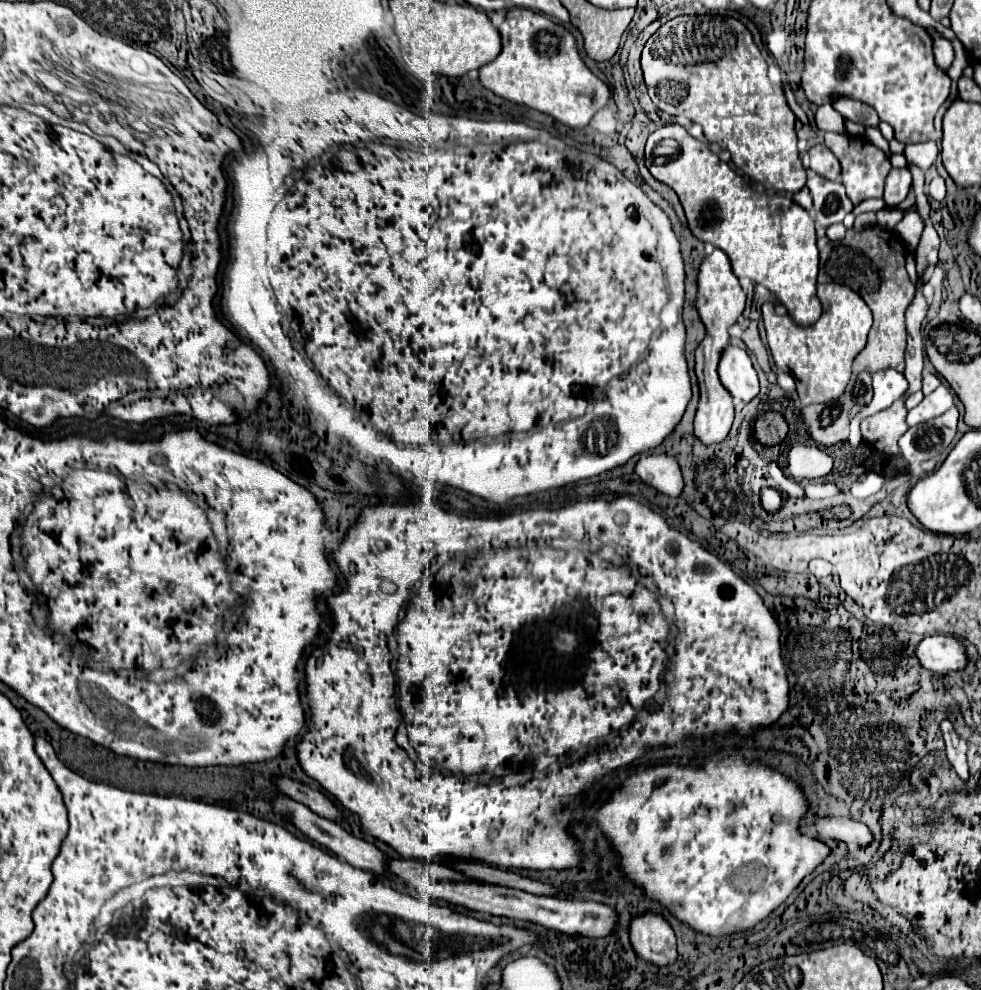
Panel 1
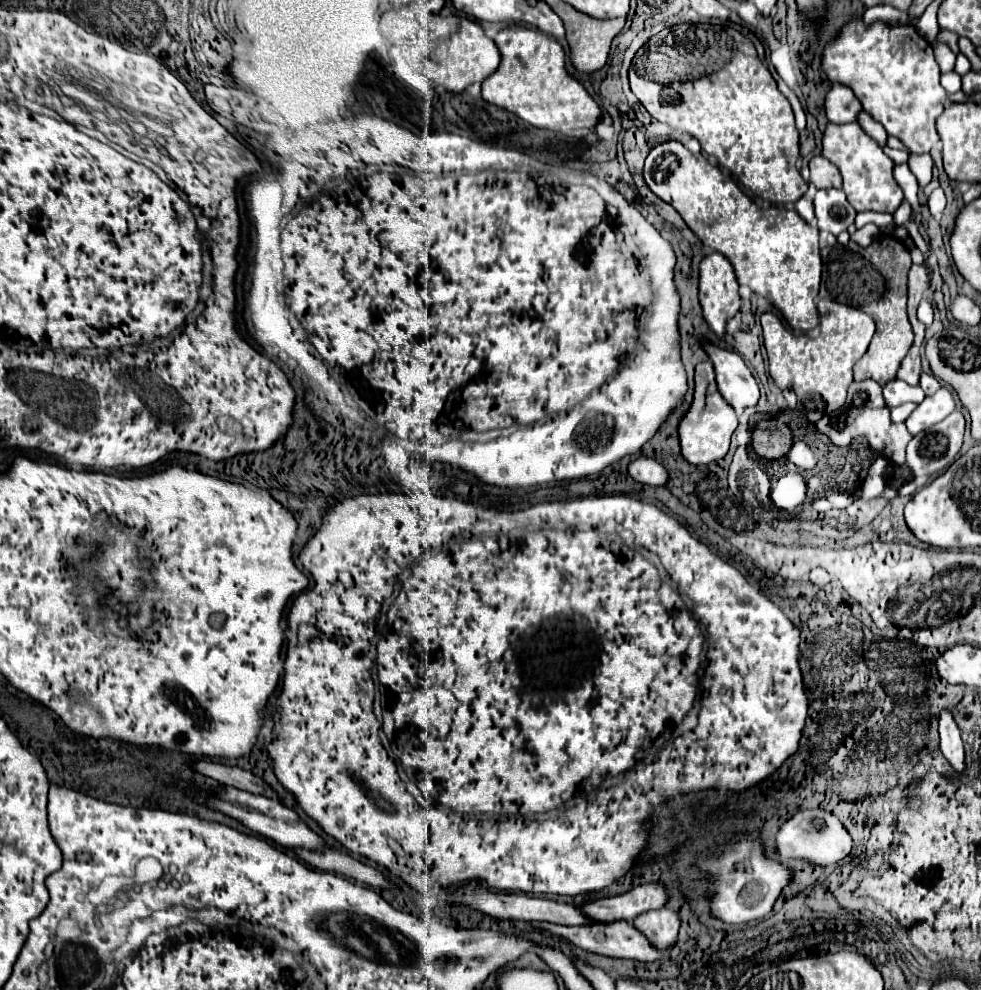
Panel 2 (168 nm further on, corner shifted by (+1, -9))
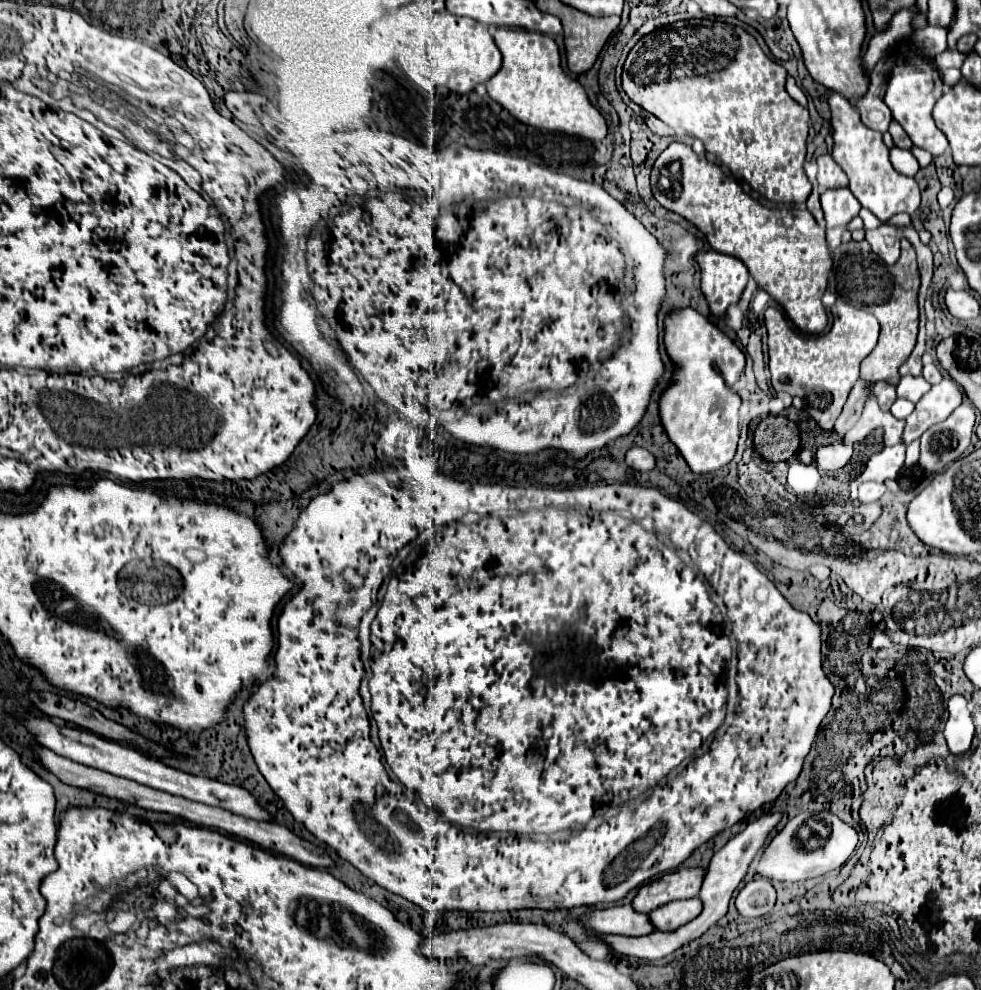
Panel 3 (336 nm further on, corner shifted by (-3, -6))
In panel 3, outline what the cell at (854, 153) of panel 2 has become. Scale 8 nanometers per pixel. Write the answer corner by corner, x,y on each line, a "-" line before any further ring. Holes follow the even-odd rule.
831,94
831,126
833,126
833,152
831,156
843,168
849,178
849,190
861,202
863,208
871,210
879,220
887,220
893,214
913,214
919,208
919,186
913,178
899,174
889,160
889,148
883,144
883,134
867,128
853,104
841,94

